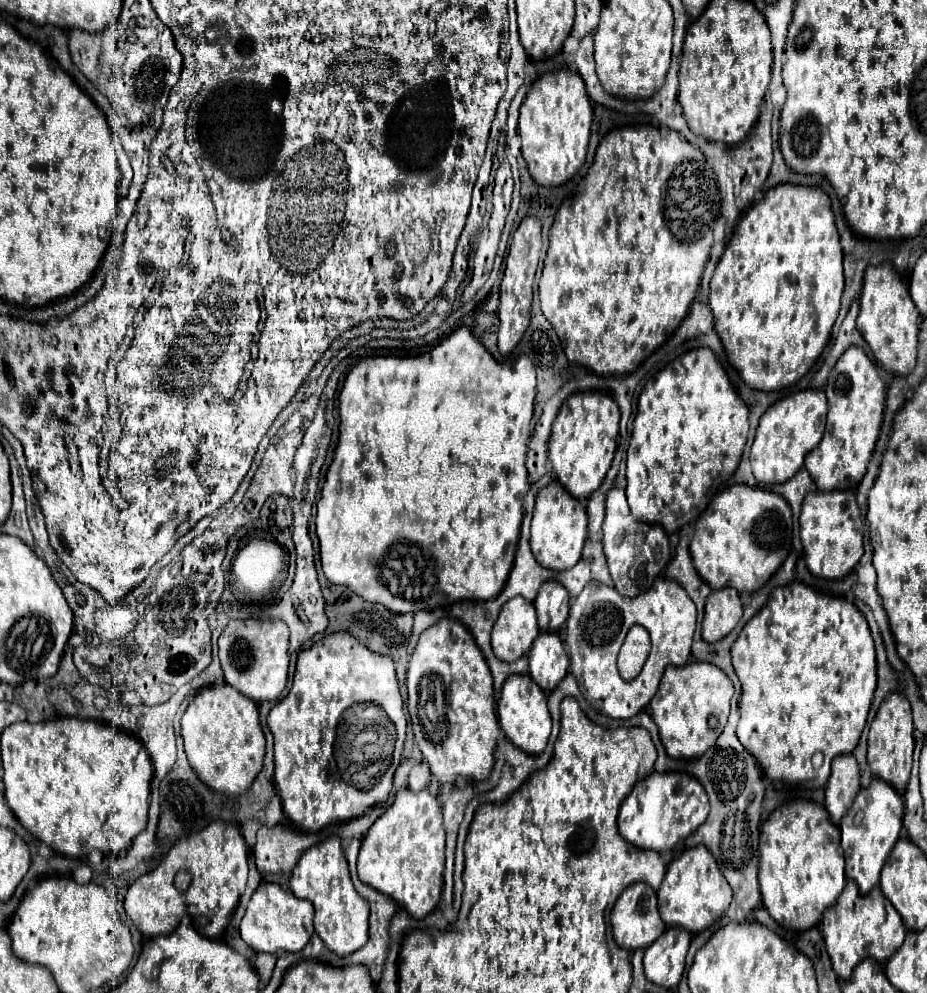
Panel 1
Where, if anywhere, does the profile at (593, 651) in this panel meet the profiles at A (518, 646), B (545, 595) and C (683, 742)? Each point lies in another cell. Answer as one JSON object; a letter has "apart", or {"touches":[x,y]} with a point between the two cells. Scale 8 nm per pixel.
{"A":"apart","B":{"touches":[569,611]},"C":{"touches":[662,675]}}

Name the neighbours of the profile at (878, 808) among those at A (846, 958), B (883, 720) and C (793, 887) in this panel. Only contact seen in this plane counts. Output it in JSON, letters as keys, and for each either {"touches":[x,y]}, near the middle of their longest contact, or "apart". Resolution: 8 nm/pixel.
{"A":{"touches":[858,887]},"B":{"touches":[889,784]},"C":{"touches":[842,852]}}

